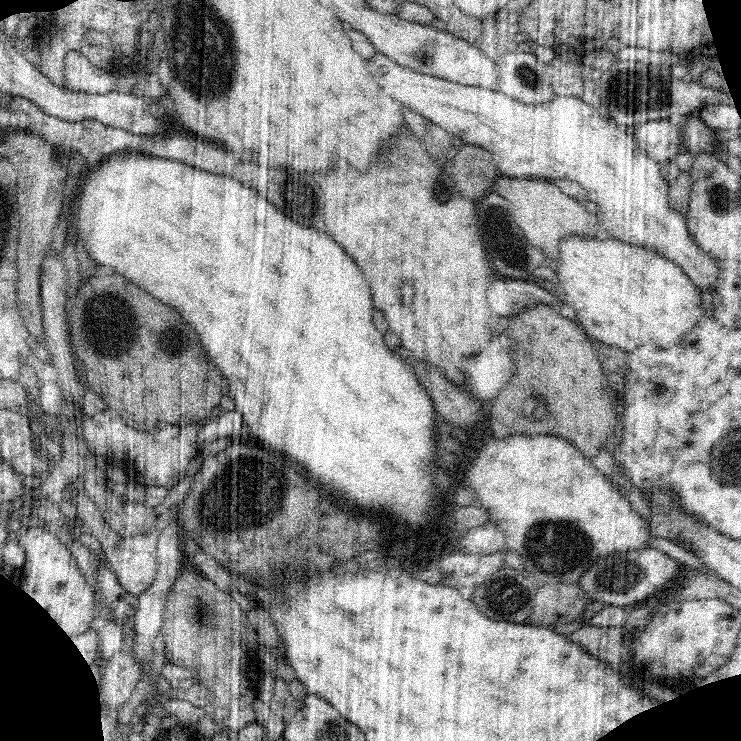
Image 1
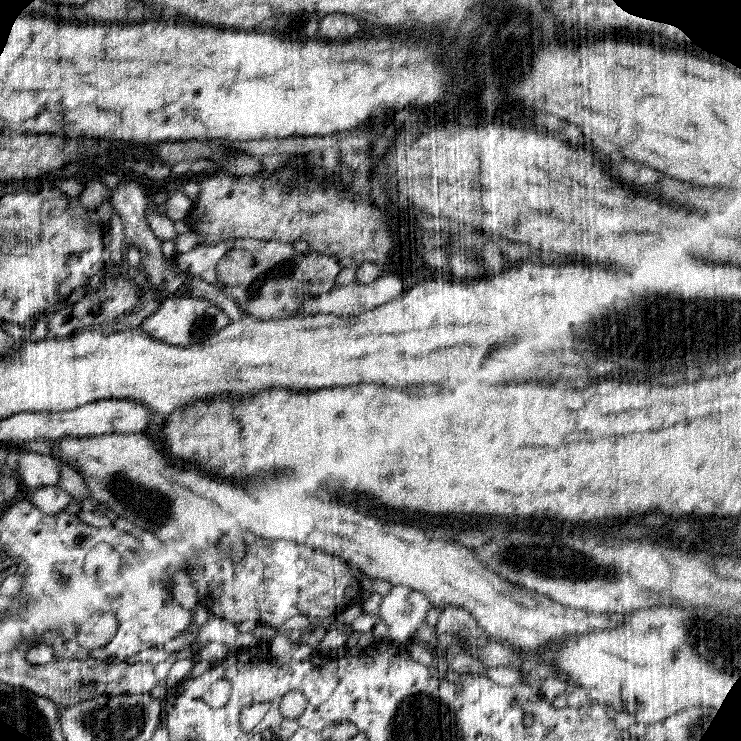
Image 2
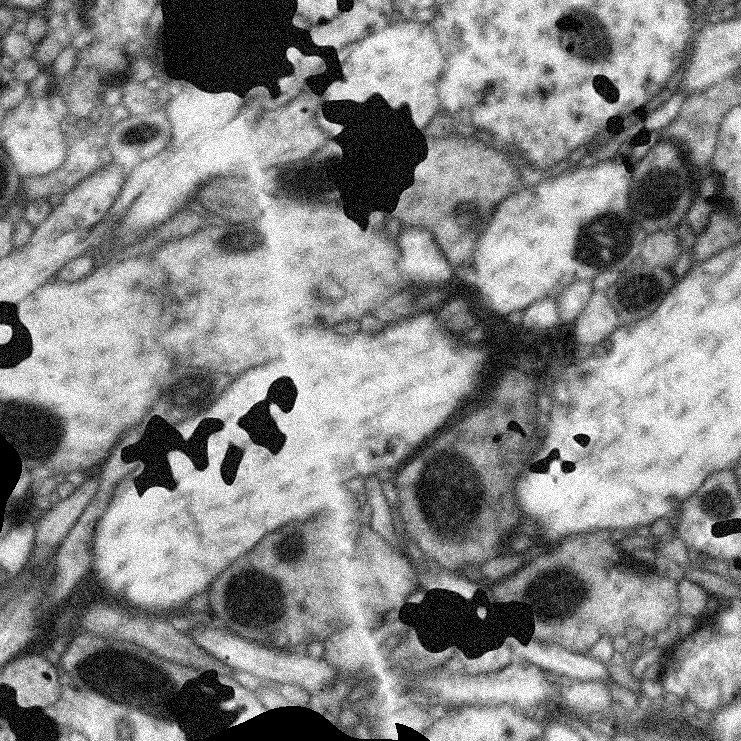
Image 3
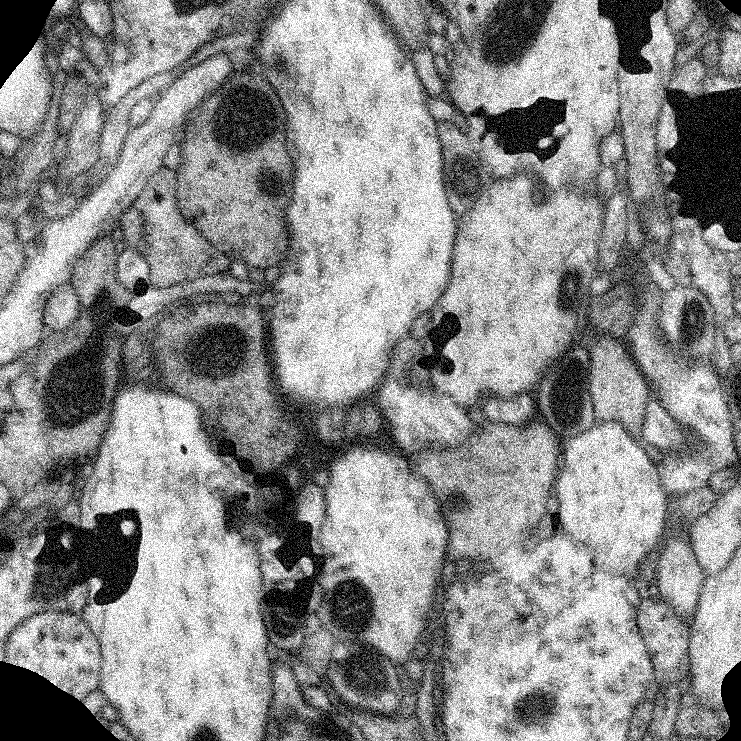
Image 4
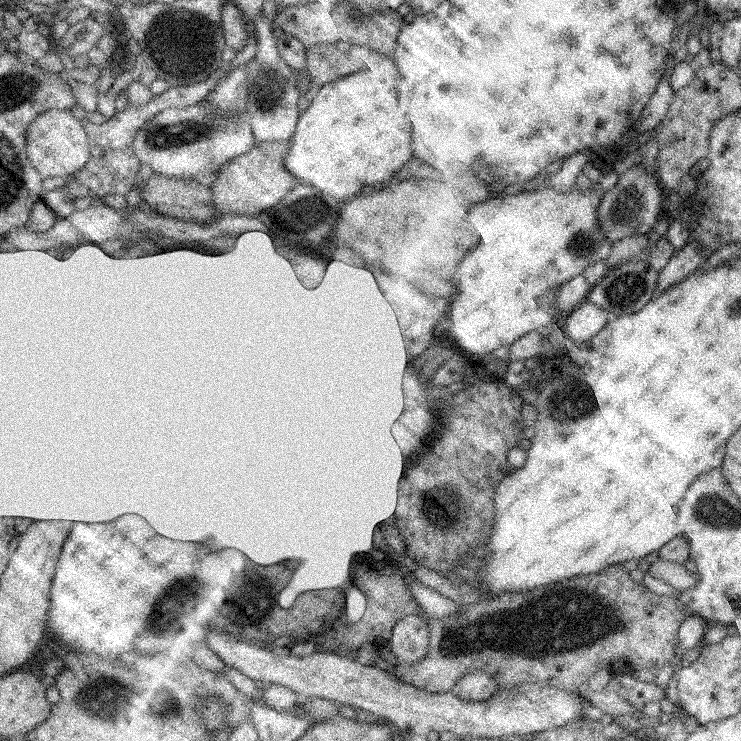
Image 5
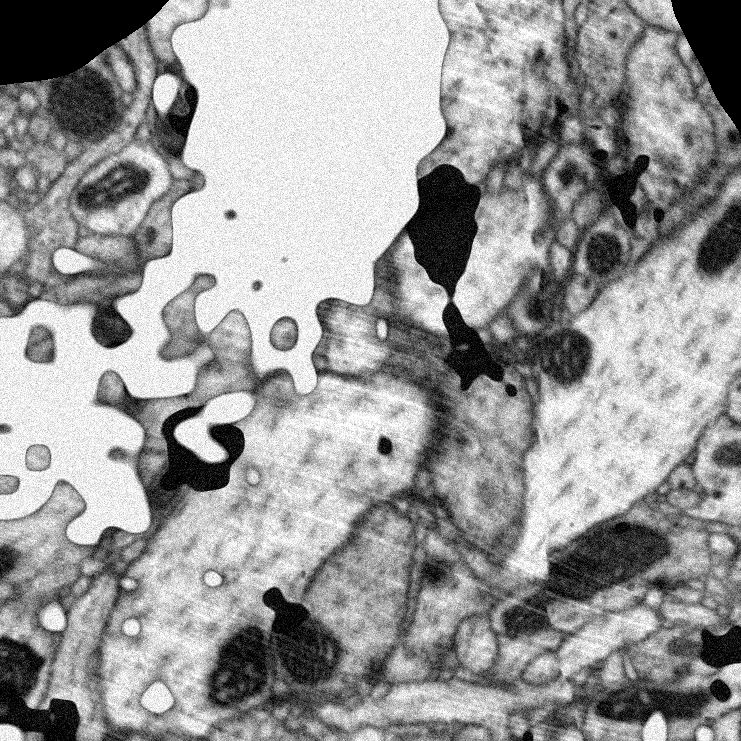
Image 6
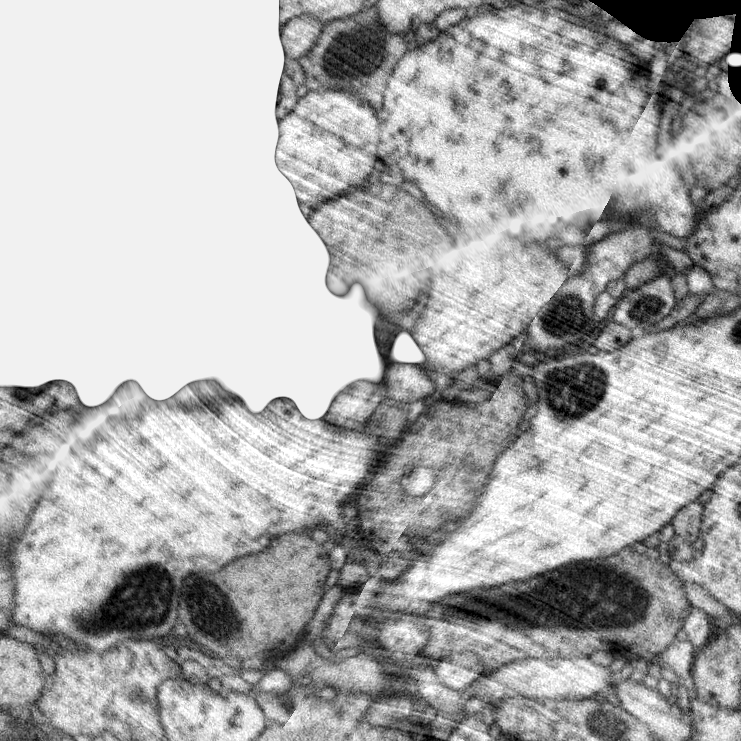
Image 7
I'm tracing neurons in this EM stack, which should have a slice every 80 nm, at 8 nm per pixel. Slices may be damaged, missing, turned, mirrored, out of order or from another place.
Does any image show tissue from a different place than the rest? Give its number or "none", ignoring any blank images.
2

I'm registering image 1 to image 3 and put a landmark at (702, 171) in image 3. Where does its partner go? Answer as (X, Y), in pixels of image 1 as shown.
(649, 600)

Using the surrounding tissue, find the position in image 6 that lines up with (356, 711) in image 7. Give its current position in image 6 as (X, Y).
(457, 735)

